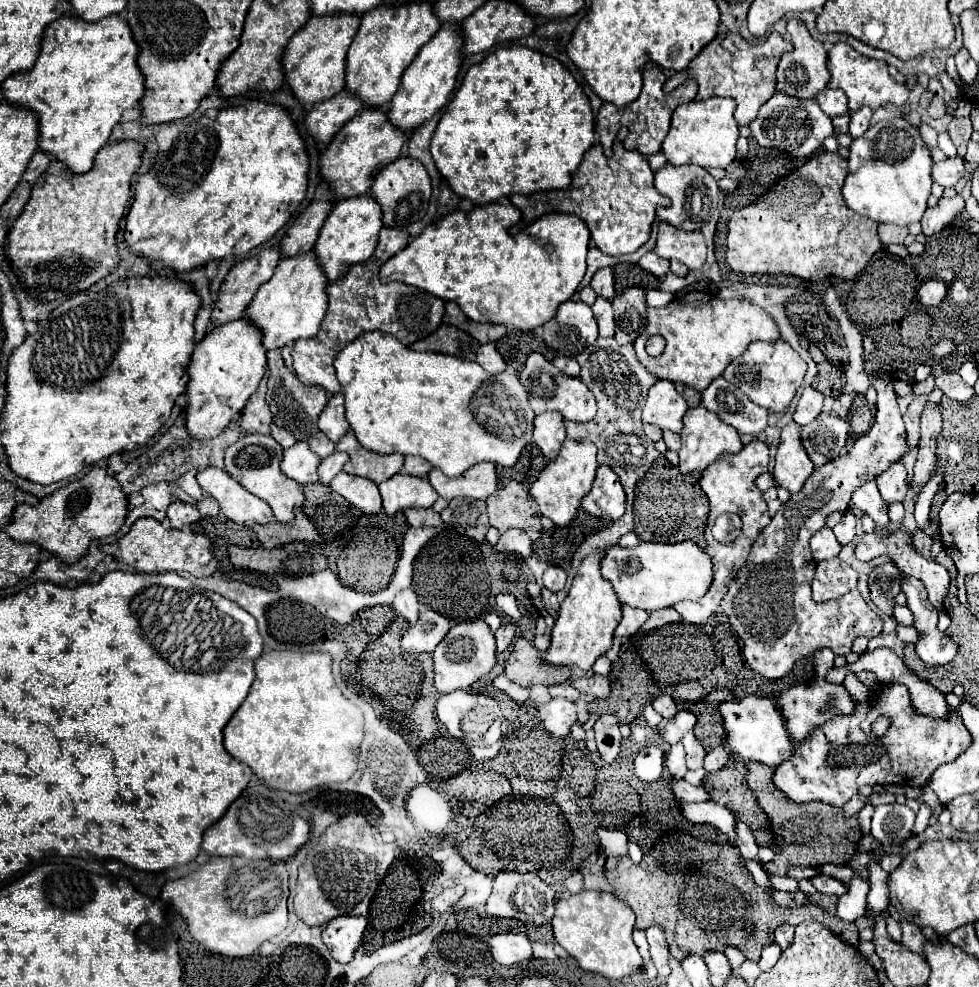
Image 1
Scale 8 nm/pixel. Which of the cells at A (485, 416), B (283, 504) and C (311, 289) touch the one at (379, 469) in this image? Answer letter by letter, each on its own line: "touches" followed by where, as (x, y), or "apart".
A: touches (373, 451)
B: apart
C: apart

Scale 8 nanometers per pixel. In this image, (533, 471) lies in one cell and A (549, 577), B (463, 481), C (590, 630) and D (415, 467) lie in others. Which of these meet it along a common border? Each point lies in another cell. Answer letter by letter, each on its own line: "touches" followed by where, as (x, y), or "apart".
A: apart
B: touches (496, 474)
C: apart
D: apart

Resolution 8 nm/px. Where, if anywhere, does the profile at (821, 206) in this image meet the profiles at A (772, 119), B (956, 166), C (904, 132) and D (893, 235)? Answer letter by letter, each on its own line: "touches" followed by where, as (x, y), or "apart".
A: touches (812, 154)
B: apart
C: touches (846, 204)
D: touches (878, 236)

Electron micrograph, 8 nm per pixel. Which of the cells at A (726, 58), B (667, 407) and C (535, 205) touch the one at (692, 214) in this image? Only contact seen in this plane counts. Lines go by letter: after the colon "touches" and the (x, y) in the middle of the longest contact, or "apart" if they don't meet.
A: apart
B: apart
C: touches (659, 194)

